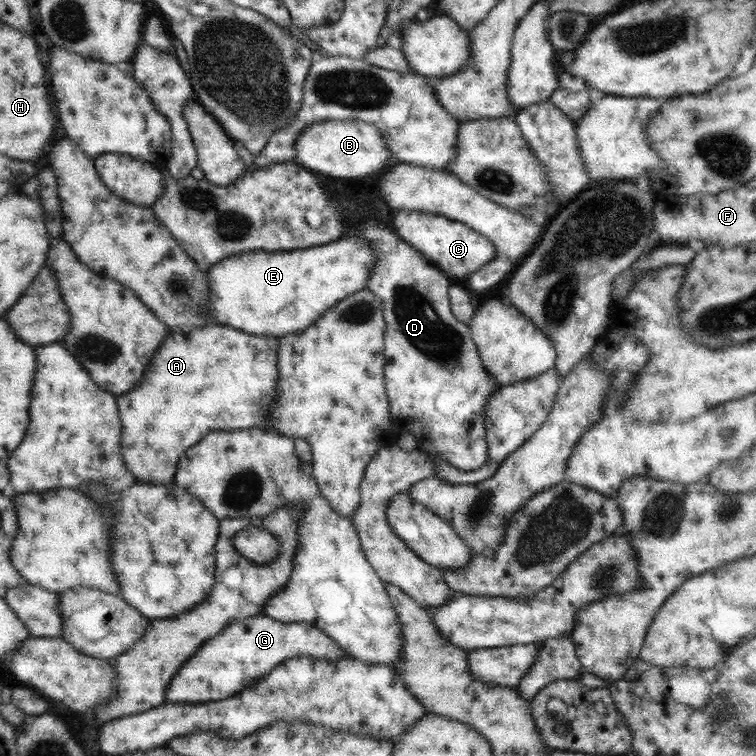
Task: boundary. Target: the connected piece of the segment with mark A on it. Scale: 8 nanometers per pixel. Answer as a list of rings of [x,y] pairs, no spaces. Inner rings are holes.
[[[212,323],[202,328],[170,330],[138,386],[116,397],[122,425],[121,457],[128,472],[140,483],[174,484],[179,458],[205,434],[215,430],[266,429],[267,414],[279,392],[278,347],[276,337],[256,336]]]

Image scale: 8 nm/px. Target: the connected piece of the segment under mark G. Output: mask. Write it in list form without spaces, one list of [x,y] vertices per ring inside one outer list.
[[[259,614],[245,622],[231,622],[222,632],[209,638],[172,678],[165,701],[184,704],[219,701],[254,686],[276,665],[290,658],[310,656],[334,663],[347,655],[333,638],[310,623],[285,623]]]

